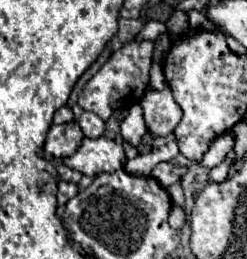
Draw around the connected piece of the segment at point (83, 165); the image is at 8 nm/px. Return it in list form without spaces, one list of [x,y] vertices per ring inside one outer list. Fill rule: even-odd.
[[[104,136],[96,140],[84,138],[78,152],[66,158],[64,164],[86,176],[96,176],[102,172],[122,170],[126,164],[126,154],[124,154],[122,142],[118,140],[110,140]]]

